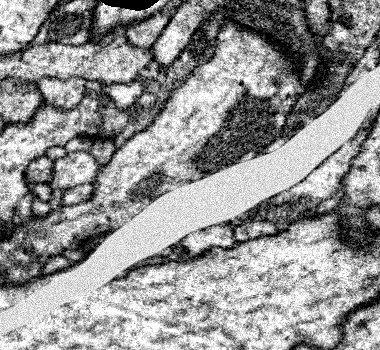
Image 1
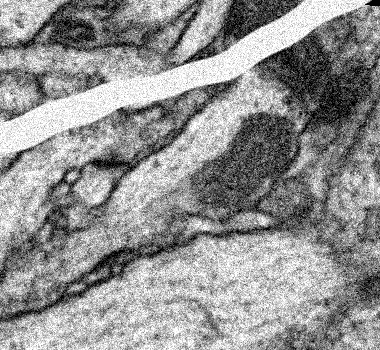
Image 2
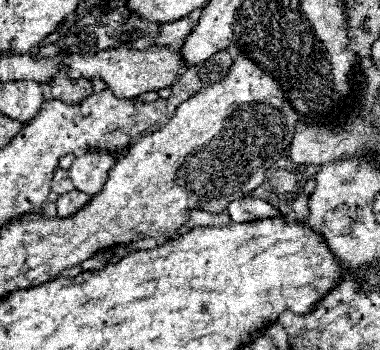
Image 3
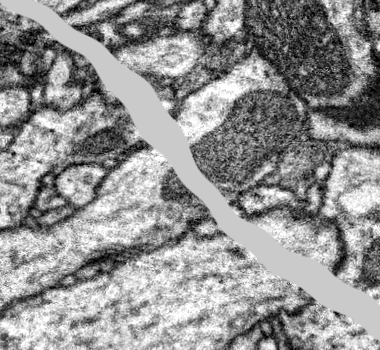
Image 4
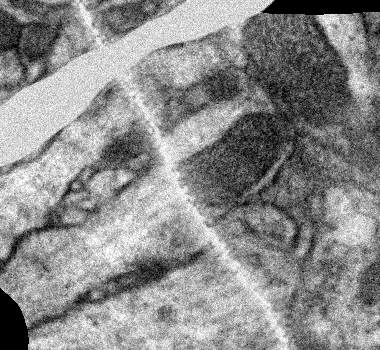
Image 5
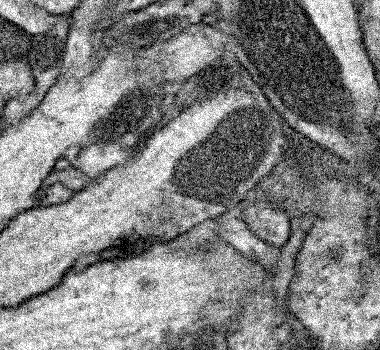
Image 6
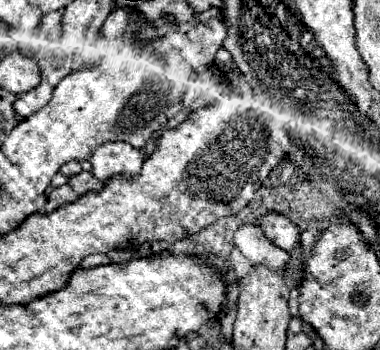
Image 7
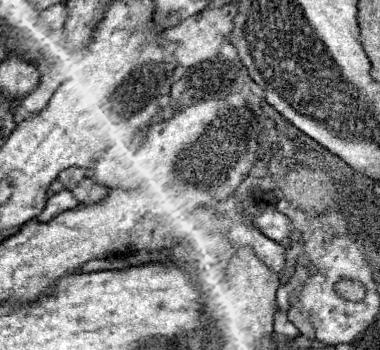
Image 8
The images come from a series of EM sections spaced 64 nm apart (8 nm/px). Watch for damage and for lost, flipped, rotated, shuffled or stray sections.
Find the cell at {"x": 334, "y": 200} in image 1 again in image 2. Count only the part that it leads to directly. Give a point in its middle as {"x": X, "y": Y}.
{"x": 317, "y": 212}

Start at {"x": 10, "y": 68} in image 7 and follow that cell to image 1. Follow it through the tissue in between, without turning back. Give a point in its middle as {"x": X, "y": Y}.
{"x": 16, "y": 103}

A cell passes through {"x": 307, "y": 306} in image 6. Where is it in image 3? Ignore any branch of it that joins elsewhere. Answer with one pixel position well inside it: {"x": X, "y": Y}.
{"x": 375, "y": 307}

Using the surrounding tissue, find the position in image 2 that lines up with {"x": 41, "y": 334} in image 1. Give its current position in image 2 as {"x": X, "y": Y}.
{"x": 46, "y": 346}

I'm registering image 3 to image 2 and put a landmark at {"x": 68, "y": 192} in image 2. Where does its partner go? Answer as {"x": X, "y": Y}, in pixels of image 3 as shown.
{"x": 62, "y": 180}

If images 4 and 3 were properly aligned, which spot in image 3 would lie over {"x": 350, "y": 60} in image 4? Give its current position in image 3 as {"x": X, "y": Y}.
{"x": 339, "y": 74}

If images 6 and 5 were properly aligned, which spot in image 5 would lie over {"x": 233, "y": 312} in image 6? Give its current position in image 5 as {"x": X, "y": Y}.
{"x": 249, "y": 335}

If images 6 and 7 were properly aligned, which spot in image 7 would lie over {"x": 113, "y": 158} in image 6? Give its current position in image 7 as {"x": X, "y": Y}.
{"x": 120, "y": 160}

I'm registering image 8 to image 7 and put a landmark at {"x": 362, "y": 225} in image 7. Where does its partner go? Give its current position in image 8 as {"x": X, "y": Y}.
{"x": 350, "y": 215}

